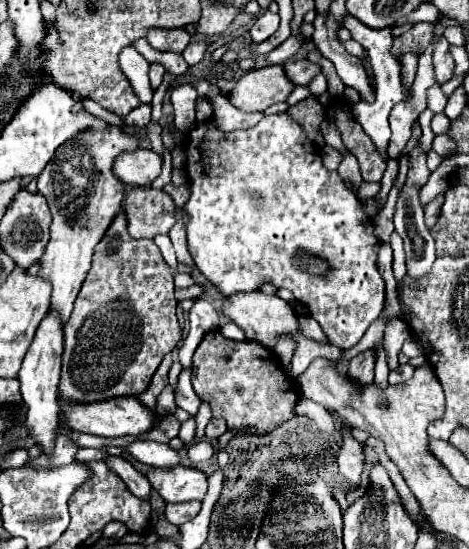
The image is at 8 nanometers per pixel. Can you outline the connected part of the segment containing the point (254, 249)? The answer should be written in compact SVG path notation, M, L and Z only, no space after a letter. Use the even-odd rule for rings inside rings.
M286 112L266 116L256 126L234 132L222 132L214 122L200 122L190 130L184 148L188 154L186 170L192 188L192 196L184 206L190 214L186 234L190 254L200 272L224 296L258 290L264 282L270 282L276 288L288 288L322 326L330 344L344 350L356 346L368 326L384 310L386 290L376 264L380 242L374 236L370 218L360 208L358 196L344 186L338 172L330 172L322 166L320 154L314 150L304 130ZM298 248L326 258L332 274L312 278L306 272L300 272L292 264L292 256Z

